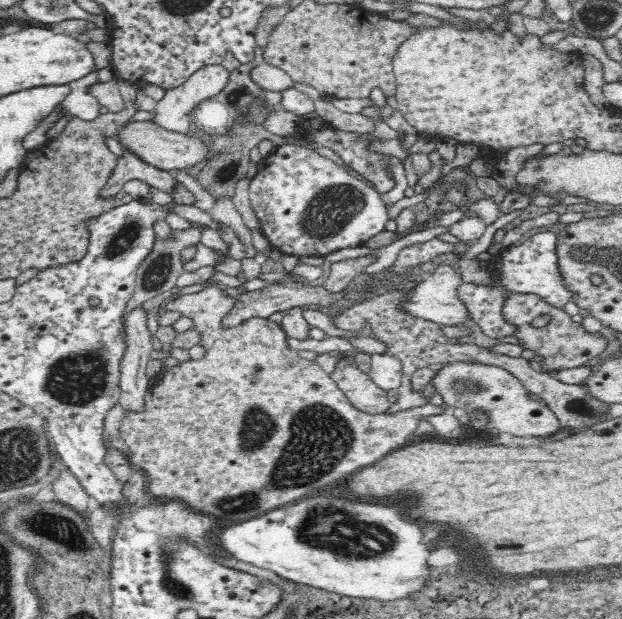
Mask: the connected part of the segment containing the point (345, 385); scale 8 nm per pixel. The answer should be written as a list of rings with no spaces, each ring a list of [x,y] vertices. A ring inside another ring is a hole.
[[[342,356],[336,364],[335,370],[331,373],[331,379],[346,395],[348,401],[362,412],[366,412],[368,414],[382,414],[387,412],[393,405],[390,404],[390,400],[388,400],[389,391],[384,387],[381,387],[378,382],[372,381],[368,374],[360,371],[351,357]]]

